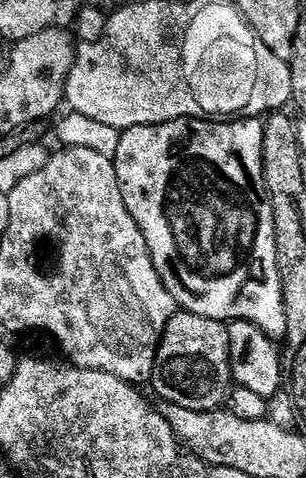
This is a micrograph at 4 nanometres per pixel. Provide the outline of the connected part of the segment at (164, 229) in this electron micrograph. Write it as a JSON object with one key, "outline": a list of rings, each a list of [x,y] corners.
{"outline":[[[183,117],[168,123],[141,125],[125,130],[120,139],[120,147],[116,147],[112,160],[120,187],[120,195],[124,199],[124,207],[128,207],[132,219],[136,219],[136,223],[148,243],[152,263],[175,303],[187,313],[204,315],[208,319],[216,319],[223,323],[247,321],[260,327],[260,331],[264,331],[271,339],[282,339],[286,335],[286,308],[282,298],[282,280],[278,274],[278,265],[270,265],[270,269],[254,269],[254,273],[238,273],[250,261],[236,261],[244,251],[256,251],[258,241],[270,241],[270,236],[274,234],[274,217],[264,217],[264,221],[262,221],[262,213],[258,213],[258,205],[254,205],[254,197],[250,197],[250,193],[246,193],[246,189],[242,189],[242,185],[238,185],[238,181],[234,181],[234,177],[230,177],[230,173],[226,173],[226,169],[222,169],[226,161],[262,161],[263,147],[264,125],[259,118],[203,119],[200,117]]]}

